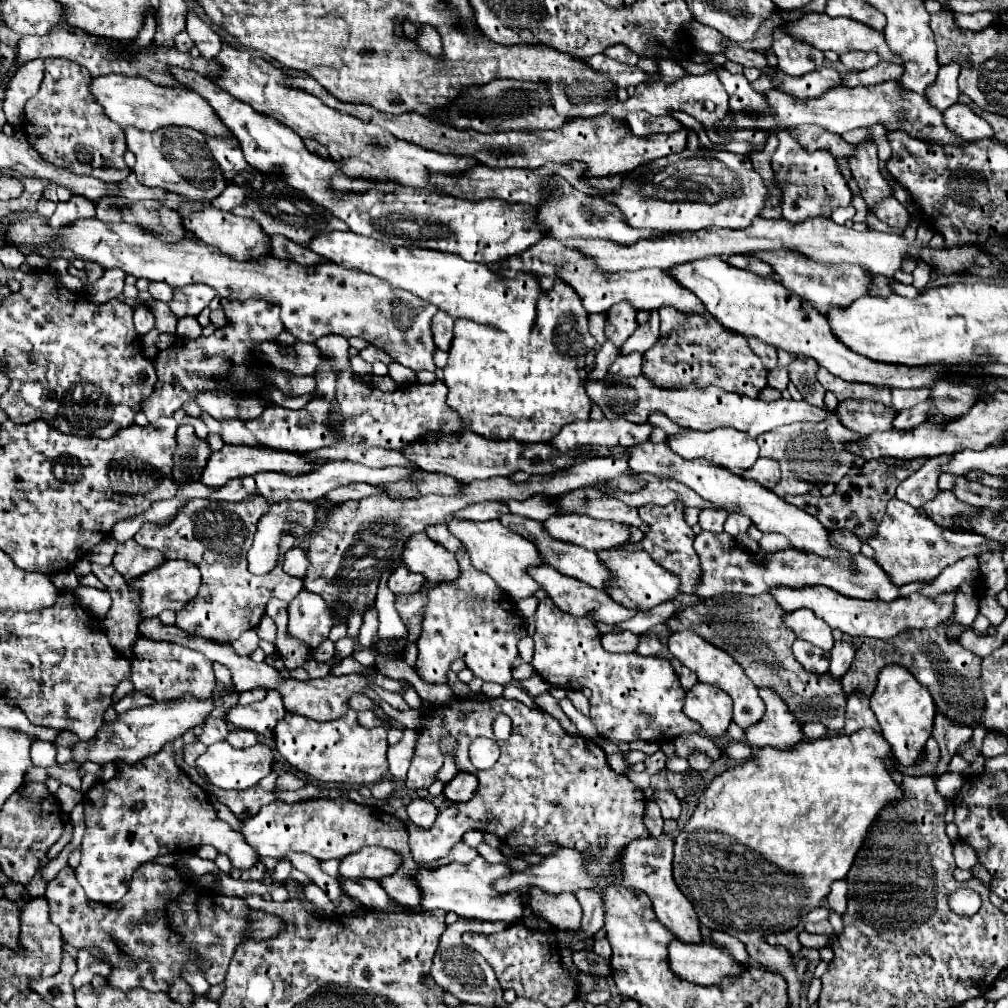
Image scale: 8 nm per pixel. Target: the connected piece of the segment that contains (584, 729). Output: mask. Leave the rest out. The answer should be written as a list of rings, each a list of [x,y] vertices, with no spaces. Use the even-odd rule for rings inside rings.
[[[564,698],[560,700],[560,708],[564,710],[564,714],[574,722],[577,730],[583,735],[585,739],[596,741],[600,738],[596,727],[591,722],[588,716],[580,714],[574,707],[574,704],[570,702],[570,698]]]

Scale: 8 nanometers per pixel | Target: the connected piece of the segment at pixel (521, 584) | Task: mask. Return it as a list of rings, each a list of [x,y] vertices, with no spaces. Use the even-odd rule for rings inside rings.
[[[452,518],[448,530],[466,546],[466,552],[472,560],[472,566],[480,572],[486,572],[494,578],[494,582],[508,592],[512,598],[528,598],[538,590],[538,584],[526,574],[526,568],[532,564],[542,564],[542,556],[534,544],[526,542],[520,534],[506,530],[500,520],[486,520],[486,522],[470,522]]]

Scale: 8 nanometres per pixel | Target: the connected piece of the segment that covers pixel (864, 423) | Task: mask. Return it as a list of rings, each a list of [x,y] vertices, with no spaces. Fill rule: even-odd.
[[[842,400],[836,406],[836,416],[838,420],[862,434],[862,436],[870,436],[872,432],[880,432],[880,430],[888,430],[890,422],[894,420],[894,406],[886,406],[882,402],[874,402],[874,400]]]

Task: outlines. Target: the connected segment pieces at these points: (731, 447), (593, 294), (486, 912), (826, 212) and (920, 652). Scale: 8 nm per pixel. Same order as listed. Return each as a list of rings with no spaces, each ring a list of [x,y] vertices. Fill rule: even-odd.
[[[684,428],[680,434],[668,436],[666,446],[686,460],[704,458],[704,460],[710,460],[710,462],[718,462],[722,468],[726,468],[726,470],[730,470],[732,474],[738,474],[738,476],[742,474],[742,470],[750,468],[758,458],[756,440],[752,440],[748,434],[742,434],[734,428],[718,428],[714,432],[698,432],[698,430],[692,430],[692,428]]]
[[[544,238],[538,244],[526,248],[522,254],[506,258],[500,266],[502,266],[504,278],[514,278],[516,272],[526,272],[526,274],[538,276],[538,284],[542,290],[550,290],[554,284],[554,278],[560,276],[562,280],[570,282],[570,286],[574,286],[574,290],[582,298],[582,304],[588,312],[606,312],[610,306],[614,306],[622,300],[628,300],[636,310],[652,312],[652,310],[660,310],[664,306],[672,306],[686,316],[698,314],[698,316],[712,320],[708,310],[704,310],[702,302],[694,294],[690,294],[688,288],[684,288],[680,282],[676,282],[668,270],[640,268],[634,272],[608,274],[604,270],[592,270],[592,264],[594,264],[594,260],[590,256],[586,256],[578,250],[572,250],[572,248],[564,246],[562,242],[552,242],[552,238]]]
[[[478,856],[470,864],[450,862],[436,870],[422,868],[414,874],[414,878],[418,886],[422,886],[420,906],[424,910],[444,910],[444,912],[456,912],[460,918],[476,918],[476,920],[492,920],[492,922],[504,920],[512,924],[522,918],[524,896],[520,892],[498,894],[494,888],[494,882],[498,878],[508,878],[510,874],[512,874],[512,868],[508,864],[490,864],[482,856]]]
[[[778,128],[778,140],[780,140],[780,144],[772,156],[772,168],[776,172],[778,182],[782,182],[784,218],[788,218],[790,222],[804,222],[806,218],[816,218],[816,216],[830,218],[830,214],[836,208],[850,206],[852,194],[850,194],[846,180],[840,174],[836,162],[832,160],[830,152],[826,152],[826,150],[816,150],[816,152],[802,150],[798,146],[798,142],[794,142],[794,138],[790,138],[790,134],[786,134],[786,128]],[[794,184],[806,186],[806,192],[792,192],[790,188]]]
[[[938,626],[938,630],[908,630],[890,640],[866,638],[862,646],[856,650],[850,670],[842,678],[846,694],[850,694],[850,690],[862,690],[866,696],[870,696],[874,692],[878,672],[882,670],[882,666],[892,662],[908,668],[916,676],[916,680],[930,690],[938,712],[944,712],[946,716],[954,718],[956,722],[962,722],[964,726],[980,724],[982,714],[982,690],[978,686],[980,658],[964,650],[958,642],[948,640],[944,626]]]

